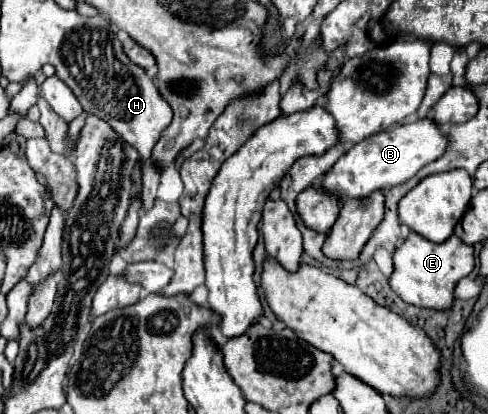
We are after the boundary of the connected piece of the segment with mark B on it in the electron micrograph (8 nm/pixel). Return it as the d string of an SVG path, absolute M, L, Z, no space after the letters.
M419 119L409 125L379 131L377 135L369 135L369 139L363 139L361 143L347 149L337 159L337 163L323 175L321 187L325 193L335 195L339 199L365 199L377 189L387 189L405 183L421 167L441 157L445 147L447 137L431 119Z

